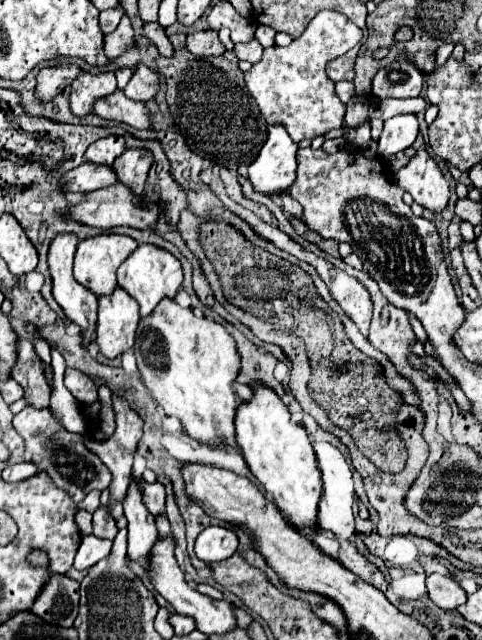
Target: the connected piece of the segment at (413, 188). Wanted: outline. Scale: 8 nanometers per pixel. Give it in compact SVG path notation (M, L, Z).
M418 150L418 154L394 174L394 182L430 212L442 212L448 206L448 180L426 150Z

